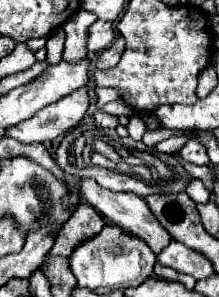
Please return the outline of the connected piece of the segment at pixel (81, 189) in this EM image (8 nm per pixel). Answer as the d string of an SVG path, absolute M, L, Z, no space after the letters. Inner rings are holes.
M81 178L81 182L77 184L77 192L79 192L79 196L81 196L81 202L93 206L93 208L101 214L103 220L107 220L107 222L111 220L109 224L115 224L115 226L123 228L125 232L143 238L143 240L147 242L147 246L149 246L155 254L159 254L159 252L169 244L169 240L171 240L169 232L155 220L155 216L151 214L151 210L149 210L147 204L145 204L145 200L139 198L137 194L105 190L105 188L101 188L101 186L99 186L95 180L91 180L91 178Z

